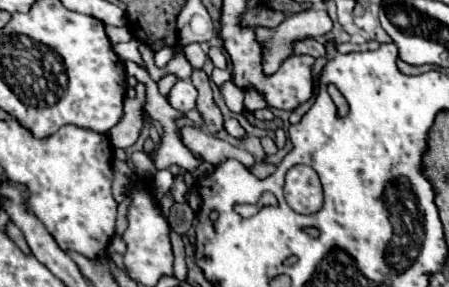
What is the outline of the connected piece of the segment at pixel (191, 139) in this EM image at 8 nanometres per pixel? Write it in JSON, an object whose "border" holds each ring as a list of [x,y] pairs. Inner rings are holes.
{"border":[[[181,127],[179,129],[179,135],[181,135],[181,141],[187,149],[191,149],[193,153],[201,155],[203,161],[211,163],[211,165],[217,165],[225,159],[237,159],[241,161],[247,169],[255,165],[255,157],[251,153],[247,153],[245,149],[239,149],[239,147],[233,147],[209,133],[205,133],[203,129],[197,129],[197,127]]]}

